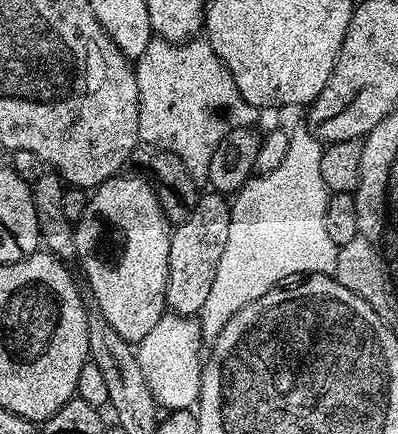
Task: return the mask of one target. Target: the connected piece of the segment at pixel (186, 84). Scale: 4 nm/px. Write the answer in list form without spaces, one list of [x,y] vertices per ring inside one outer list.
[[[154,36],[143,56],[136,59],[135,69],[139,88],[138,139],[146,146],[175,152],[195,180],[208,175],[211,152],[215,152],[219,140],[233,130],[252,127],[259,114],[258,107],[243,100],[229,70],[204,37],[178,44]]]

